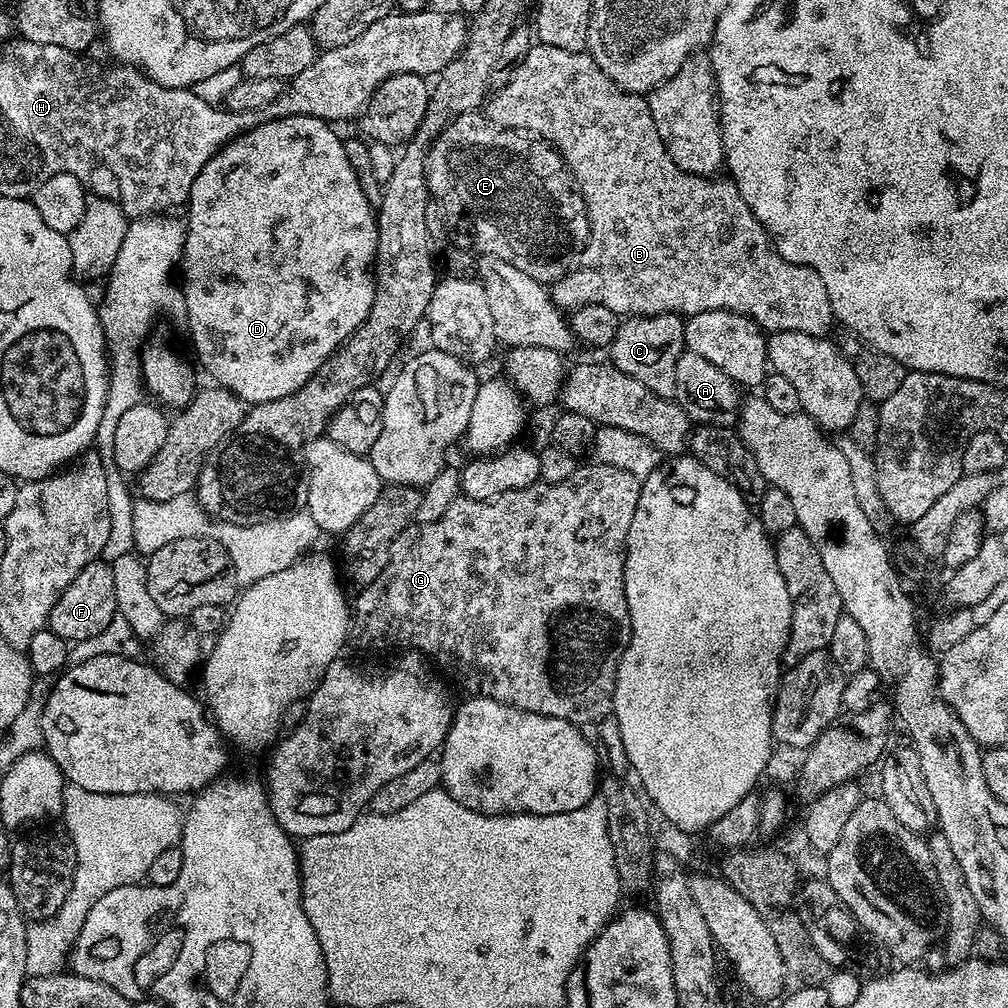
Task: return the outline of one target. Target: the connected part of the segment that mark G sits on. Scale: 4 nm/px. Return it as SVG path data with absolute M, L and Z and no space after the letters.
M591 463L585 468L584 465L577 467L576 472L566 478L566 482L537 482L529 488L507 492L493 500L472 500L463 494L459 495L450 502L446 512L436 522L425 524L419 529L421 532L416 540L416 548L393 548L388 559L388 568L382 570L382 574L378 574L374 582L359 589L357 596L360 597L354 600L355 631L357 628L361 638L368 644L408 644L404 646L411 646L425 657L433 656L437 664L435 667L441 673L449 672L472 696L485 696L518 710L562 718L577 726L592 724L603 716L611 717L618 666L632 637L624 585L624 556L628 553L630 522L634 522L641 481L634 474L626 474L626 470L618 470L618 466Z

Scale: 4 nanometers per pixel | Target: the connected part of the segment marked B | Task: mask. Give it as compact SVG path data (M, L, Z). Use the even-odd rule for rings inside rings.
M539 42L533 43L526 58L515 65L512 70L510 82L506 86L495 89L494 95L487 101L486 115L492 123L500 128L523 130L533 137L547 140L567 164L569 173L578 189L580 197L584 200L586 214L588 215L588 245L580 253L578 263L571 272L567 272L560 280L551 285L550 293L553 303L560 310L579 308L581 304L601 304L606 310L614 310L622 318L630 316L657 316L667 312L677 313L685 318L694 314L702 314L706 310L730 310L743 316L749 316L765 333L773 332L801 332L811 336L829 335L834 317L830 298L826 294L826 286L822 278L814 270L810 270L801 264L786 262L776 253L772 247L772 239L768 232L754 218L754 210L746 206L746 198L738 190L738 186L731 178L709 178L707 176L695 176L686 170L679 168L670 158L662 138L658 134L658 126L654 126L654 118L650 114L650 106L643 95L634 92L624 92L604 71L594 62L594 58L587 51L571 52L570 50L558 50L558 46L550 46Z

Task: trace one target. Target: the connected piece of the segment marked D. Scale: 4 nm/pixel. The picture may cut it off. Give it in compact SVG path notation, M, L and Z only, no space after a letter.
M283 116L277 120L265 120L257 128L251 128L249 132L234 137L219 152L215 152L206 162L206 166L202 166L198 178L194 178L194 186L188 195L182 257L183 319L188 320L192 348L196 351L201 366L216 379L213 381L219 387L227 388L233 396L237 396L248 406L292 396L302 386L306 386L306 382L318 370L318 366L329 360L340 346L352 337L354 330L362 326L374 302L376 282L373 268L376 258L377 213L358 186L354 166L350 166L350 158L346 158L344 140L336 137L332 128L335 127L329 121L313 116Z

